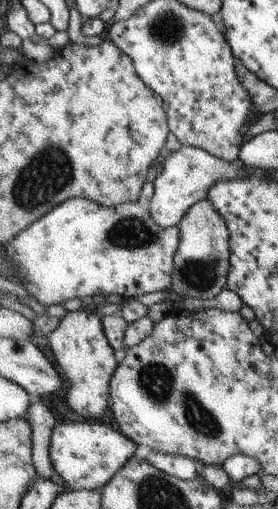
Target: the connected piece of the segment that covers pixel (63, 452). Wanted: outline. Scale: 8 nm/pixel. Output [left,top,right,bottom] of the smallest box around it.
[50,419,138,490]

